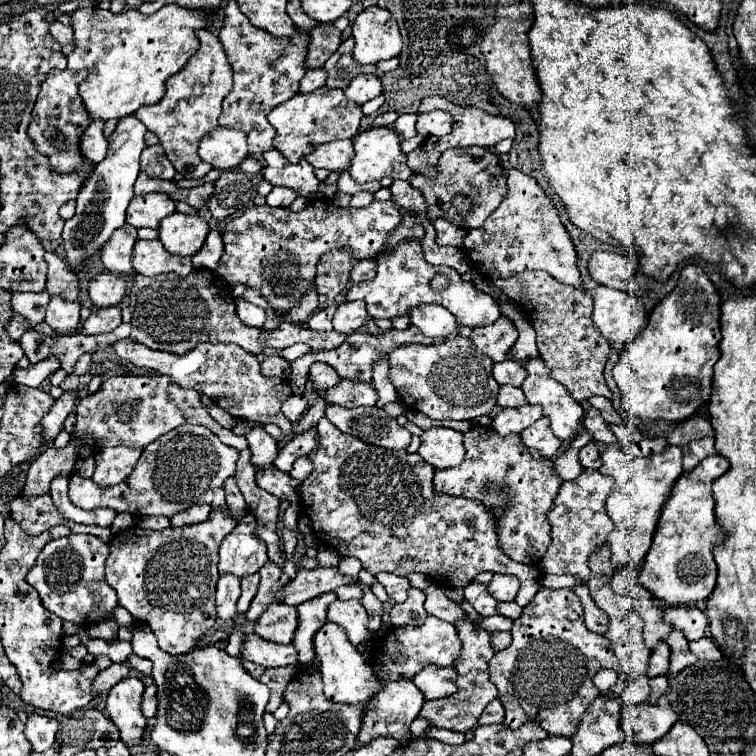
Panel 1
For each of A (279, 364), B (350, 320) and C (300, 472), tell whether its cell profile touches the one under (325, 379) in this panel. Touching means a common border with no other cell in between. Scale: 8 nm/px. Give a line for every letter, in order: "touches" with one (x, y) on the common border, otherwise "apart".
A: apart
B: apart
C: apart

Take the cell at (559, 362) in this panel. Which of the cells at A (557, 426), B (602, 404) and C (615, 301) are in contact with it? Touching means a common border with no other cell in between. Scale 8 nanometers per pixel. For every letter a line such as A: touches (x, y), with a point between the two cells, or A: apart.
A: touches (558, 381)
B: touches (600, 395)
C: touches (594, 324)

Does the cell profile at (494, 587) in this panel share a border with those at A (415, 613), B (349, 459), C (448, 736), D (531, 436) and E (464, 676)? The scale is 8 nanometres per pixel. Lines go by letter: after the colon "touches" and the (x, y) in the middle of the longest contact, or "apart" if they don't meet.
A: apart
B: touches (514, 576)
C: apart
D: apart
E: apart

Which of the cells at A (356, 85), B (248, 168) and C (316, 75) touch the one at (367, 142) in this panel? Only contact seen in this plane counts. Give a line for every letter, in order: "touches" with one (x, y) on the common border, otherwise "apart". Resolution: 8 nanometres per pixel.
A: apart
B: apart
C: apart

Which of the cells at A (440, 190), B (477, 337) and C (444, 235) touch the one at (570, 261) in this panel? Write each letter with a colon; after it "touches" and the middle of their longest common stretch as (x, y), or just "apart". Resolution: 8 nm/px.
A: touches (498, 205)
B: apart
C: touches (463, 238)

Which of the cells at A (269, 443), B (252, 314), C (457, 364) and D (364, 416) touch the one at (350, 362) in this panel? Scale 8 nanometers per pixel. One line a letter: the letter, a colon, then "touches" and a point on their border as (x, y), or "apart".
A: apart
B: apart
C: touches (411, 344)
D: apart

